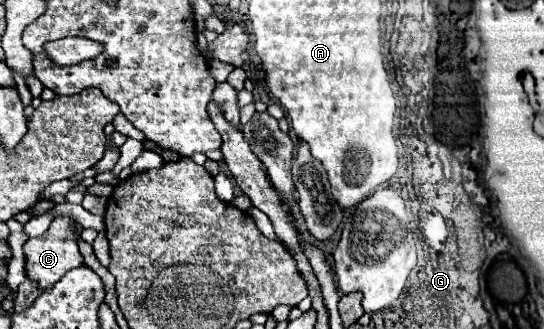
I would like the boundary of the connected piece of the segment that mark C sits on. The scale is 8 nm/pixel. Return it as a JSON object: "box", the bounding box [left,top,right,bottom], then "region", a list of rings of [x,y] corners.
{"box":[24,216,82,290],"region":[[[58,216],[52,220],[50,228],[40,238],[30,238],[24,244],[26,254],[26,276],[38,284],[38,288],[48,290],[52,288],[68,270],[78,268],[82,264],[82,256],[78,252],[76,234],[72,230],[74,220],[70,216]]]}

